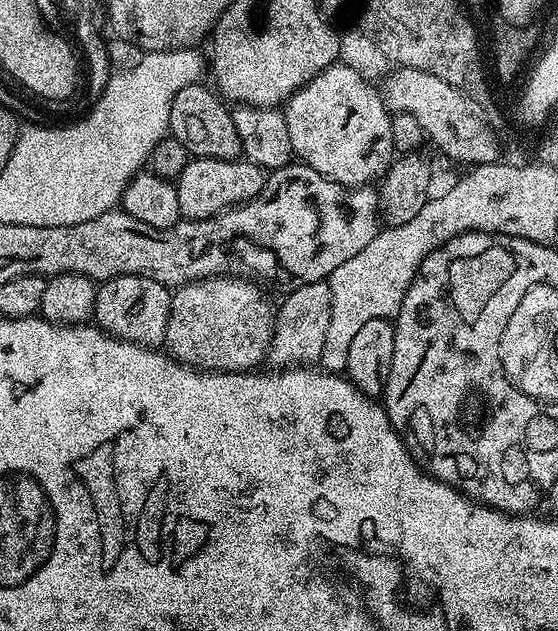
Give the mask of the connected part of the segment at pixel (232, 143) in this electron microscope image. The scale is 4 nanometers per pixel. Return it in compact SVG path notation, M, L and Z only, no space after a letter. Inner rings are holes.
M198 84L183 88L183 92L179 92L179 96L175 96L175 100L171 104L169 134L177 138L179 144L183 144L183 148L187 148L194 158L218 158L219 160L240 158L242 157L241 141L239 140L239 132L235 132L233 110L212 89L210 90L205 87L205 84Z

